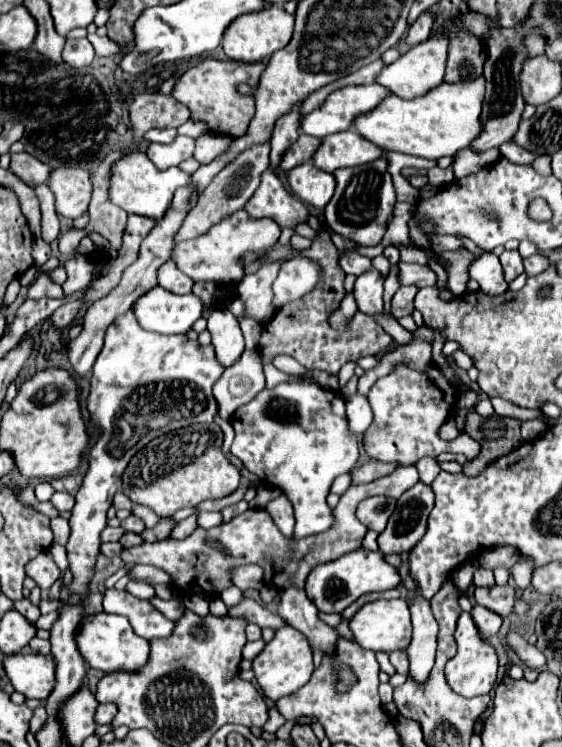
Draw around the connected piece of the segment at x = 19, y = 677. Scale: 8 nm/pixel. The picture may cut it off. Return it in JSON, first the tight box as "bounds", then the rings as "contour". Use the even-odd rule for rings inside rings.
{"bounds":[4,655,56,699],"contour":[[[10,655],[4,659],[4,669],[6,669],[14,689],[18,693],[24,693],[28,699],[46,699],[54,689],[54,677],[56,677],[54,669],[56,667],[54,667],[54,657],[50,657],[50,655]]]}

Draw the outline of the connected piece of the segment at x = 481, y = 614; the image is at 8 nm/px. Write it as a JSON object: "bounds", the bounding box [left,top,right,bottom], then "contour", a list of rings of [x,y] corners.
{"bounds":[472,605,502,637],"contour":[[[474,605],[472,619],[484,637],[492,637],[494,633],[498,633],[498,629],[502,625],[502,617],[498,617],[498,613],[494,613],[482,605]]]}

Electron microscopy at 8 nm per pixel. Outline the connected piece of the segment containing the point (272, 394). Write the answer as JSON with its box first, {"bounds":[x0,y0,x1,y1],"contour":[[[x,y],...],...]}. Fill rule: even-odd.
{"bounds":[232,381,358,539],"contour":[[[288,381],[274,389],[262,389],[250,403],[242,405],[234,417],[236,439],[232,443],[232,453],[248,467],[248,471],[256,473],[264,485],[284,489],[286,497],[290,497],[296,513],[294,539],[326,531],[334,523],[332,509],[326,503],[330,485],[338,475],[348,473],[358,461],[358,437],[348,429],[344,399],[310,381]]]}

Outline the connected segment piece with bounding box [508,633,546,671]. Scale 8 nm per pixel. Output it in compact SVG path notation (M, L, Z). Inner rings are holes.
M510 633L508 635L508 645L516 651L516 655L522 659L522 663L530 669L540 671L546 665L544 653L538 651L534 645L530 645L526 639L522 639L518 633Z

